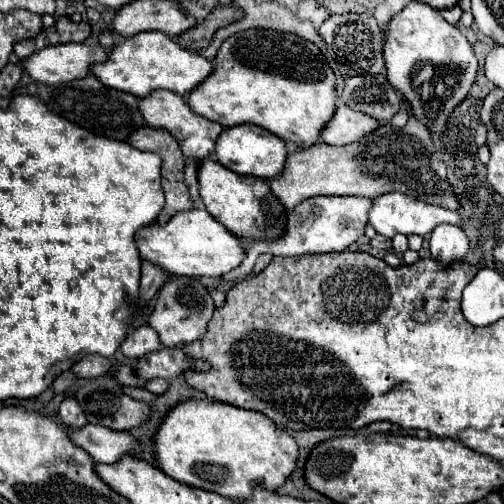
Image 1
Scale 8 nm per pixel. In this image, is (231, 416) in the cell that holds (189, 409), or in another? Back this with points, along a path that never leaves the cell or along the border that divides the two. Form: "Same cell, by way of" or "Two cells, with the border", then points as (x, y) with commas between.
Same cell, by way of (200, 412)

